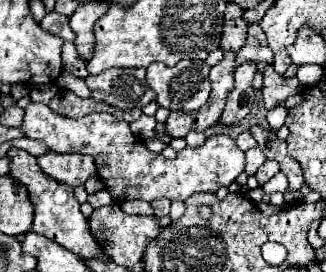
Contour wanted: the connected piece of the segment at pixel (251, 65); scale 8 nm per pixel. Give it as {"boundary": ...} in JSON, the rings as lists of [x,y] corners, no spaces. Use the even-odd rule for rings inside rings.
{"boundary":[[[244,61],[236,73],[234,73],[234,89],[226,99],[226,107],[224,113],[220,117],[220,123],[236,123],[240,119],[244,119],[250,113],[252,101],[254,101],[254,89],[252,89],[252,81],[256,75],[256,61]]]}

